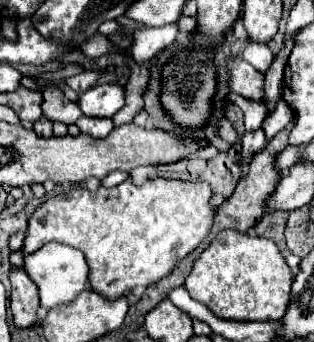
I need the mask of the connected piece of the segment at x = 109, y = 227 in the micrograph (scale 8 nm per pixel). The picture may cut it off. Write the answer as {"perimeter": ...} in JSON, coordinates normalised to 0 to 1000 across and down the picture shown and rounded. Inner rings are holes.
{"perimeter":[[[404,520],[398,532],[385,532],[379,544],[360,544],[360,550],[315,550],[303,561],[277,556],[271,544],[245,544],[245,550],[226,550],[220,561],[201,561],[188,573],[169,573],[156,585],[143,585],[92,637],[92,661],[86,661],[86,690],[73,702],[73,743],[99,743],[111,731],[124,731],[131,719],[143,719],[150,708],[194,708],[194,713],[213,713],[213,719],[232,719],[245,731],[258,731],[271,743],[271,760],[277,760],[277,778],[283,778],[283,842],[309,860],[322,860],[334,877],[373,877],[398,860],[411,860],[424,842],[449,836],[449,842],[468,842],[481,830],[500,830],[506,819],[519,819],[525,807],[538,807],[557,778],[608,737],[621,731],[640,702],[666,684],[666,655],[678,649],[678,608],[666,602],[666,585],[672,585],[672,544],[659,532],[570,532],[570,526],[532,526],[532,520],[487,520],[487,526],[468,526],[455,544],[430,544],[417,532],[417,520]]]}

